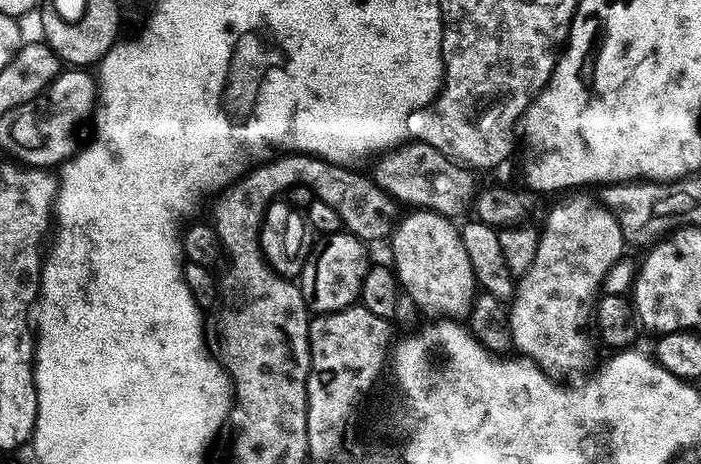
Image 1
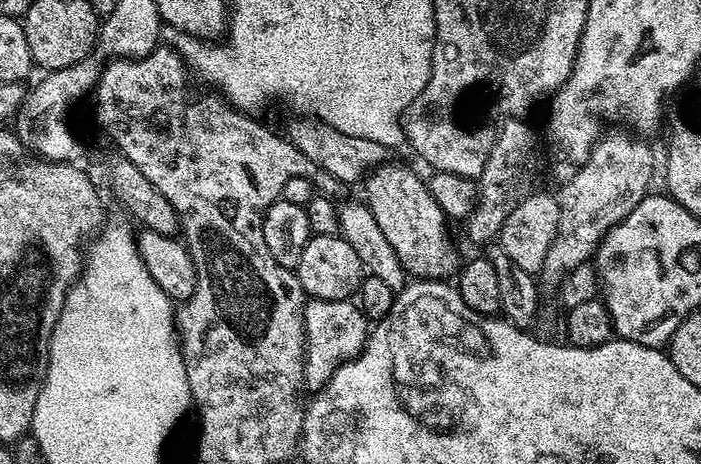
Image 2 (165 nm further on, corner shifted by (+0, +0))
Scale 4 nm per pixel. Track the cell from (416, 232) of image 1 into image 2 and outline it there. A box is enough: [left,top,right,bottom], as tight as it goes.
[366,162,457,280]

